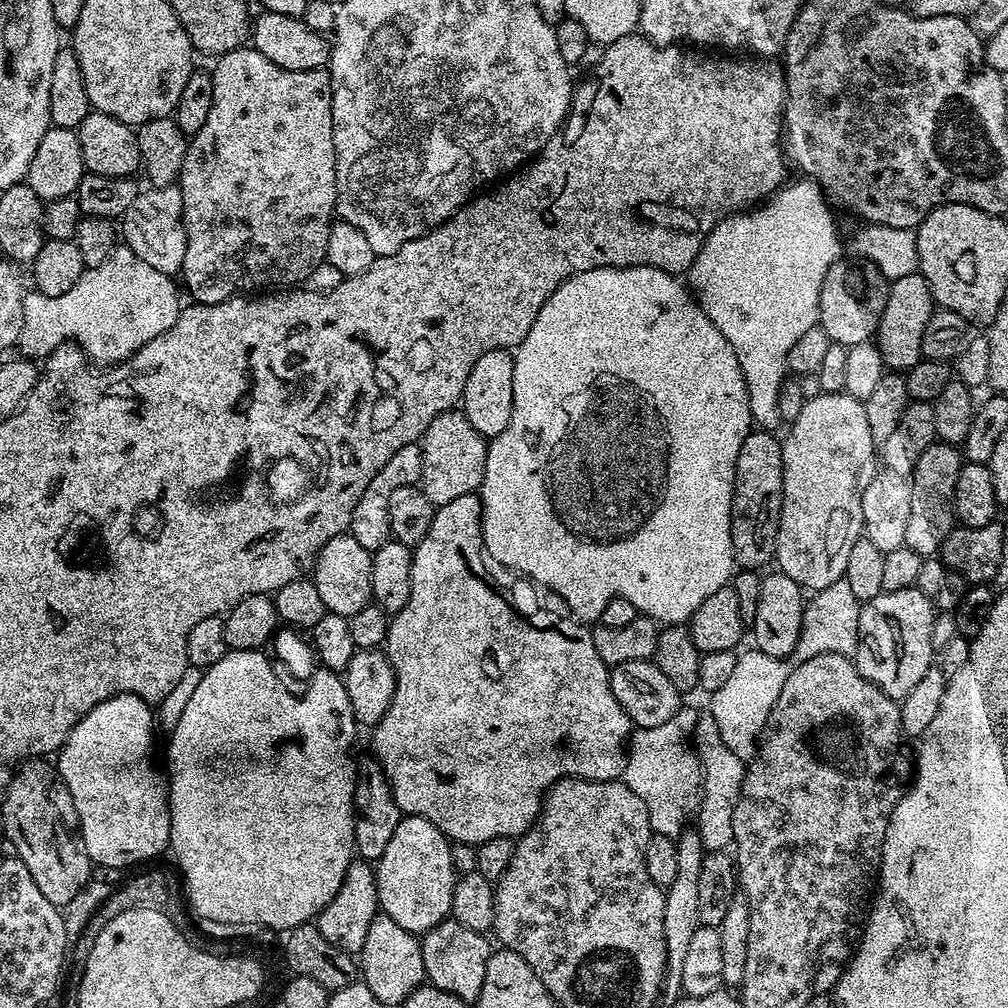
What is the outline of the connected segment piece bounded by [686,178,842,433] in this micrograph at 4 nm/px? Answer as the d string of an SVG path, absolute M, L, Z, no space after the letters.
M800 178L797 184L785 183L779 192L775 193L767 202L761 203L755 210L723 217L720 223L713 228L708 239L704 241L704 247L700 249L696 260L686 273L686 284L696 303L708 315L710 322L714 322L714 326L718 326L718 330L722 330L722 338L726 338L726 342L730 342L730 346L738 358L738 366L742 370L742 378L746 382L748 405L750 406L753 425L765 432L775 433L777 431L776 427L781 427L782 421L778 414L778 390L780 385L784 383L786 373L789 371L787 355L790 354L791 347L794 346L798 338L802 338L806 330L810 330L811 327L818 324L822 278L826 274L826 270L830 270L833 262L841 259L842 256L842 252L840 252L840 236L836 233L836 224L832 221L832 212L828 209L827 203L829 204L829 201L826 199L823 191L807 178Z

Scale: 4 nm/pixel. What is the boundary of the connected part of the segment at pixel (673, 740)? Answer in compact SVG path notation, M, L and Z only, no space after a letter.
M681 707L674 718L670 718L670 722L662 722L662 726L636 728L626 748L622 777L624 784L630 786L638 798L642 798L652 831L663 836L676 838L685 831L684 818L688 811L693 811L701 795L700 760L693 747L697 717L697 710Z

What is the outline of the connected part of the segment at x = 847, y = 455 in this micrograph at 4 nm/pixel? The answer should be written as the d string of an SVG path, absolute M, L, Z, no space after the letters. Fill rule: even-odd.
M823 394L813 400L805 400L802 406L802 414L798 414L796 420L791 421L788 437L782 440L782 458L784 459L784 501L780 511L780 529L776 539L775 563L779 571L785 572L794 582L798 582L805 590L819 590L830 586L830 582L841 579L846 570L846 561L850 559L850 550L854 542L858 542L864 536L864 519L862 518L862 494L866 486L870 486L870 478L874 478L878 471L878 446L870 438L870 426L866 422L866 410L861 401L855 400L847 394Z

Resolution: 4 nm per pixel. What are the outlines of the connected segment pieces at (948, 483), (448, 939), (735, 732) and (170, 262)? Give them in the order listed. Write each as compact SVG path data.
M937 442L918 458L911 474L912 497L910 498L910 523L906 525L904 547L914 550L925 558L937 555L943 549L944 540L954 527L952 499L956 493L958 474L962 467L962 452L959 447Z
M451 918L438 922L431 930L423 933L419 937L419 942L427 983L432 984L438 990L446 990L446 994L454 994L462 1001L475 1002L482 990L482 982L486 979L486 962L492 957L494 951L493 945L488 945L488 938L485 933L470 930L470 926L462 926L462 922Z
M757 651L755 655L737 655L736 679L726 682L722 690L713 692L710 696L710 713L718 724L722 740L745 762L756 759L758 745L762 739L761 733L772 712L774 702L778 702L778 694L782 694L782 686L786 686L786 678L790 671L787 659L779 660L761 651Z
M179 187L154 188L148 192L137 191L134 202L122 217L122 240L146 266L154 266L154 270L176 274L184 267L186 258L186 234L184 233L184 211L182 210L182 194Z

